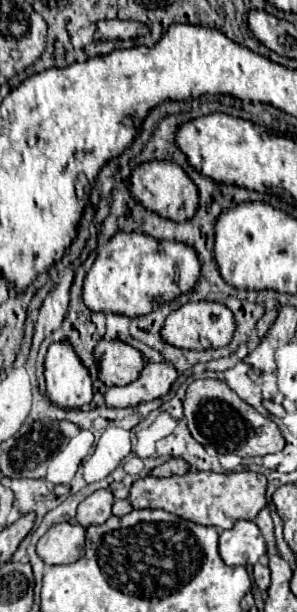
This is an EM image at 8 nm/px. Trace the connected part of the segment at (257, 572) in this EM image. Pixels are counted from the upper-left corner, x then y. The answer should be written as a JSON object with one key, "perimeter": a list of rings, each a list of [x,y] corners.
{"perimeter":[[[254,564],[254,572],[252,572],[252,576],[254,576],[256,586],[264,592],[264,590],[268,588],[268,584],[270,584],[270,570],[268,570],[268,566]]]}

